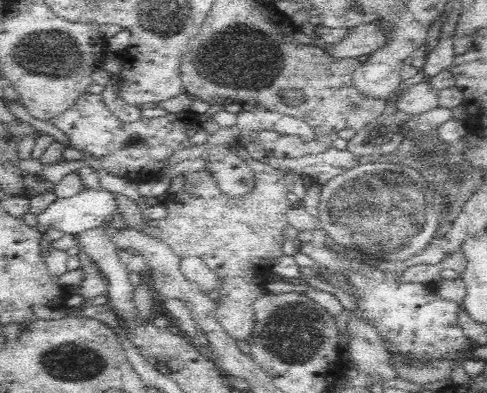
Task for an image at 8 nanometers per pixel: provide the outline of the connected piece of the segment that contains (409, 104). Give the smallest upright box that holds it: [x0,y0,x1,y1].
[396,82,439,115]

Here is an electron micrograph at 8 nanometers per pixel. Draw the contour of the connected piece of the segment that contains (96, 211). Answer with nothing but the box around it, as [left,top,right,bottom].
[35,186,116,236]

